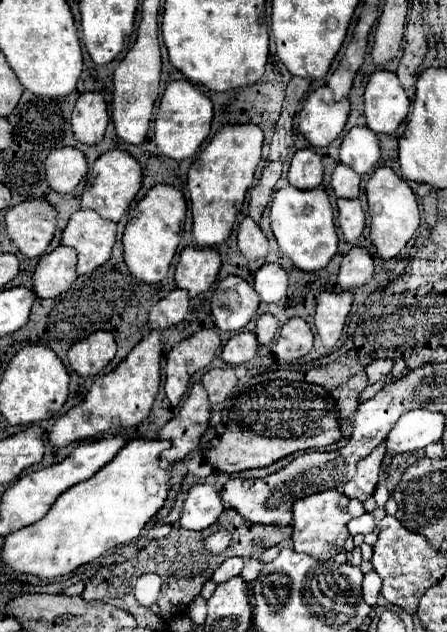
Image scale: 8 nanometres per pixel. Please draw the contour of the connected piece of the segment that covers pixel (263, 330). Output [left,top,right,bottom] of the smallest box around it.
[256,315,278,345]

